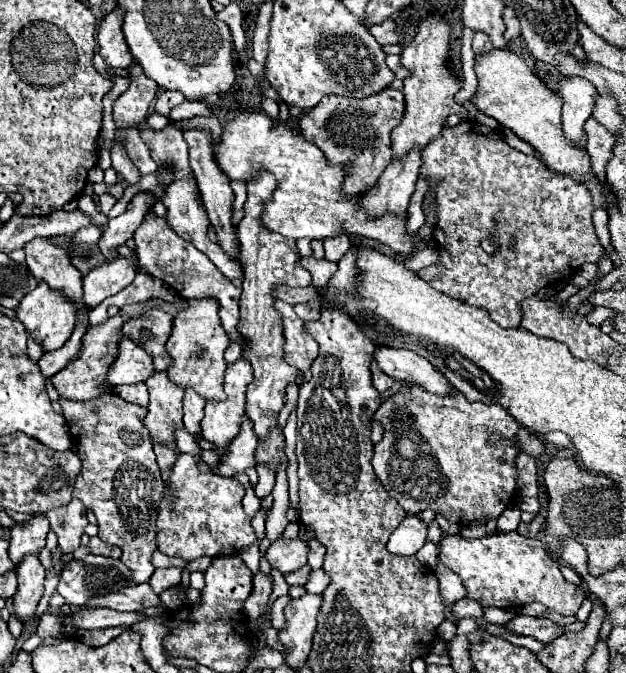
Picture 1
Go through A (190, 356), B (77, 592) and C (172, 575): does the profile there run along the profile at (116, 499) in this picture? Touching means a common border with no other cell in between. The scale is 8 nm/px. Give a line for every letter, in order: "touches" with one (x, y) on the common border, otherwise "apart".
A: apart
B: touches (129, 569)
C: touches (151, 575)

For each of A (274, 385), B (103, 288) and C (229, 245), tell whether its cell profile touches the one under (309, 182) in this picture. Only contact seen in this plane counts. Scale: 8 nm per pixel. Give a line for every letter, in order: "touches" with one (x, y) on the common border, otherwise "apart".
A: touches (266, 201)
B: apart
C: touches (216, 163)

